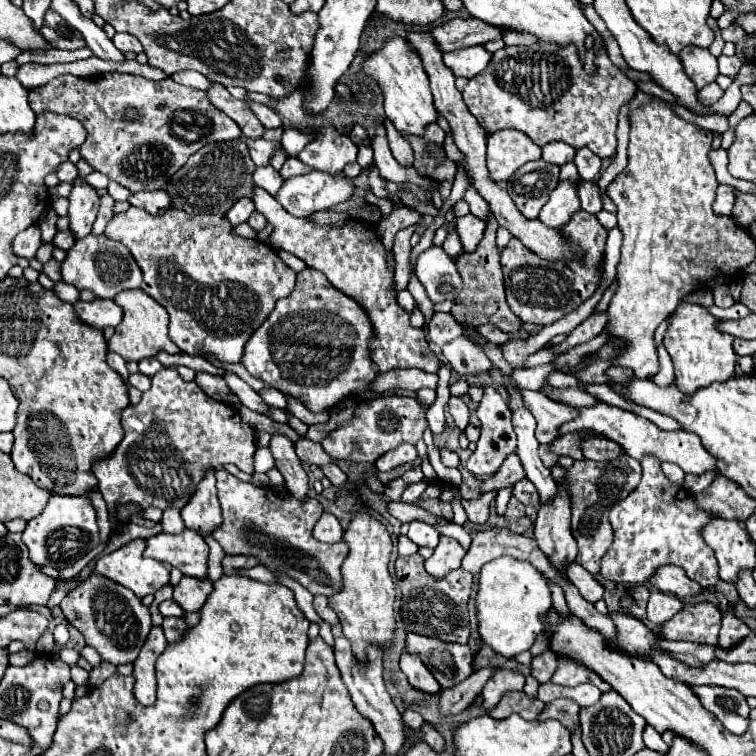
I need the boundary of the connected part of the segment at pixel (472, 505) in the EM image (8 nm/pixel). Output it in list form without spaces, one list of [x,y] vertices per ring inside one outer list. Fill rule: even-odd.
[[[482,497],[482,501],[480,499],[476,499],[476,501],[464,501],[462,499],[462,505],[464,505],[464,509],[466,509],[466,513],[468,513],[468,519],[472,521],[472,523],[486,523],[486,519],[488,519],[488,501],[484,501],[484,497]]]

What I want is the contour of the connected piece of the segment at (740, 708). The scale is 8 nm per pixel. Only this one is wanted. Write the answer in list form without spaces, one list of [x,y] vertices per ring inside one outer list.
[[[692,687],[692,691],[698,695],[702,705],[716,715],[716,719],[734,735],[742,735],[748,731],[748,713],[750,707],[746,703],[746,697],[734,689],[724,687]]]

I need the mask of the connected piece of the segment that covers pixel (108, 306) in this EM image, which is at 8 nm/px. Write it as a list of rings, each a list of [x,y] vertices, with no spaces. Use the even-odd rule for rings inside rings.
[[[98,297],[94,301],[78,299],[74,303],[74,309],[84,323],[96,329],[104,329],[108,325],[116,327],[122,321],[122,309],[112,299],[98,299]]]

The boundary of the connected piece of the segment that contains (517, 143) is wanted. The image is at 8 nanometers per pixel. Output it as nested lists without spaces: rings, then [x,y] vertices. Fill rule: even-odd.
[[[504,129],[488,137],[488,171],[492,181],[508,181],[508,177],[524,163],[540,159],[542,149],[516,129]]]

